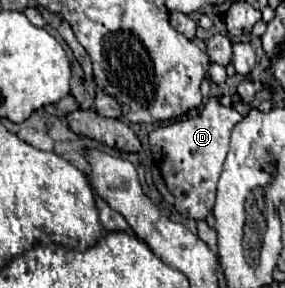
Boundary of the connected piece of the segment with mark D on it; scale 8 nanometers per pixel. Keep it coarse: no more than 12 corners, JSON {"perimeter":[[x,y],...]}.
{"perimeter":[[211,96],[149,148],[181,216],[205,220],[243,116]]}

